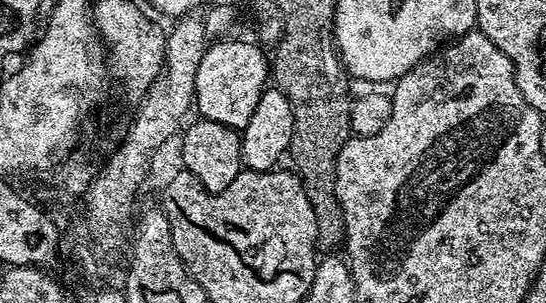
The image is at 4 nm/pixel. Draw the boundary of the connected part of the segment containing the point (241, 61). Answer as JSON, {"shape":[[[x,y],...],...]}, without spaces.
{"shape":[[[227,38],[207,46],[200,69],[196,72],[194,103],[201,118],[241,129],[248,125],[248,117],[256,109],[262,92],[268,87],[268,55],[257,42],[245,43],[242,39]]]}

